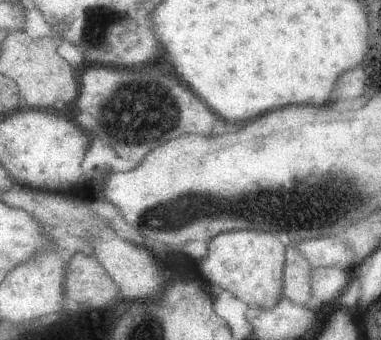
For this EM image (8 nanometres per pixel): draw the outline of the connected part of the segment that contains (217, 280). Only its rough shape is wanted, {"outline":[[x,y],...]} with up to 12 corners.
{"outline":[[272,233],[210,241],[202,273],[252,307],[284,297],[286,245]]}

